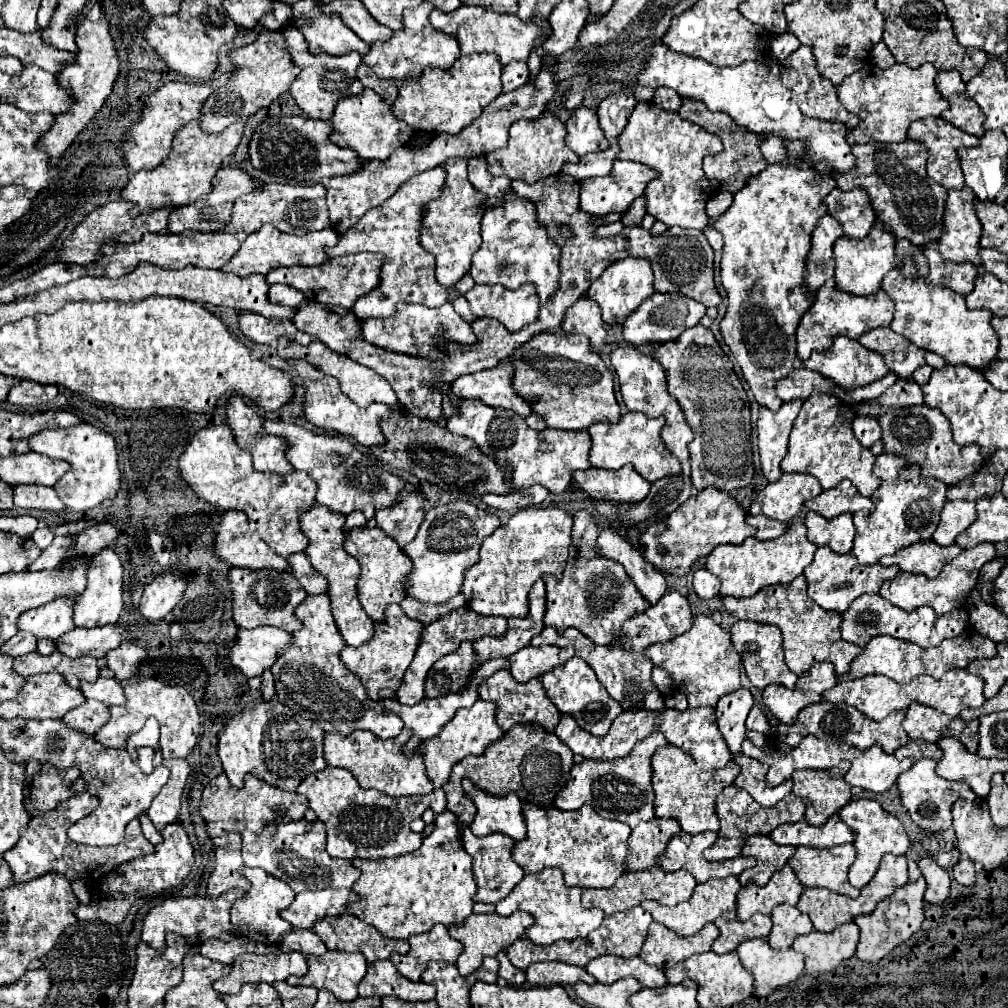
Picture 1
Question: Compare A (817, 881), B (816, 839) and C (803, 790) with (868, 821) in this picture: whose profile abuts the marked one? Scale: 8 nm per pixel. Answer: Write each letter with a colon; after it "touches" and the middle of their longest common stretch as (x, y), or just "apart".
A: touches (849, 868)
B: touches (847, 826)
C: touches (844, 805)

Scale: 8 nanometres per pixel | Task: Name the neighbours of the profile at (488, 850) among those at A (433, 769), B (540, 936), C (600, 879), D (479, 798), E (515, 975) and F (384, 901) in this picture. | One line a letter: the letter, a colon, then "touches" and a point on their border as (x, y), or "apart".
A: apart
B: touches (512, 889)
C: touches (514, 859)
D: touches (490, 834)
E: apart
F: touches (471, 865)

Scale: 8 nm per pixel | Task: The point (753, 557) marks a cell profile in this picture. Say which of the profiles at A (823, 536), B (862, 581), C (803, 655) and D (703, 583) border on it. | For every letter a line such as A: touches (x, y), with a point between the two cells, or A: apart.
A: touches (807, 536)
B: touches (811, 560)
C: touches (761, 589)
D: touches (715, 575)

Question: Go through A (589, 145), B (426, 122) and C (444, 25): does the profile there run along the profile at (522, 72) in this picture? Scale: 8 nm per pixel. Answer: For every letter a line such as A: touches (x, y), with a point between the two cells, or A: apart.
A: apart
B: touches (501, 80)
C: touches (515, 60)

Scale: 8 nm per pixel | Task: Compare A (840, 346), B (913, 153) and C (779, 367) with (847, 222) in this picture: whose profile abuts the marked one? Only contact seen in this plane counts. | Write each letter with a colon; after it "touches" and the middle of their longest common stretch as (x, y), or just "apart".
A: apart
B: touches (866, 192)
C: touches (823, 200)

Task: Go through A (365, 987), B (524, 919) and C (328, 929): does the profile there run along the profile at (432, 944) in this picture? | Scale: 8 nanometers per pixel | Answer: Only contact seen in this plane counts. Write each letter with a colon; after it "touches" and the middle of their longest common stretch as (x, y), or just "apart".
A: touches (400, 973)
B: touches (457, 941)
C: touches (401, 953)

